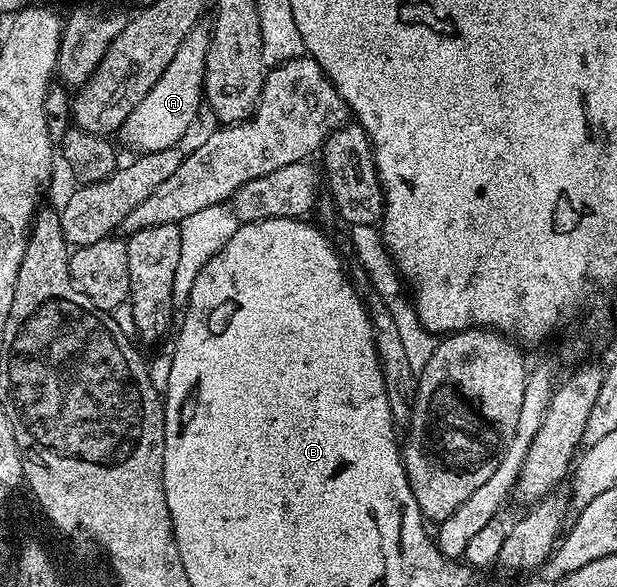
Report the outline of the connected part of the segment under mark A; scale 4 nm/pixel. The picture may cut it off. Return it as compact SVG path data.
M196 26L187 35L185 42L177 46L177 54L173 54L173 62L165 66L161 78L137 106L133 106L133 114L125 118L125 122L119 128L118 139L123 139L127 148L132 148L132 153L142 154L156 152L166 148L174 148L180 142L179 139L191 128L191 123L199 116L199 107L205 104L203 94L203 67L207 61L207 51L211 33L206 27Z

